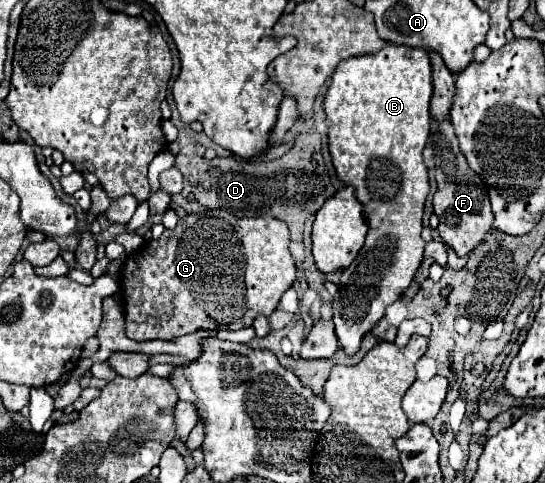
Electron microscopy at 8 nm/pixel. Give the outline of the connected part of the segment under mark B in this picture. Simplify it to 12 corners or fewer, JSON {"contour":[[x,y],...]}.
{"contour":[[341,61],[329,153],[369,233],[333,301],[347,355],[425,241],[431,63]]}

